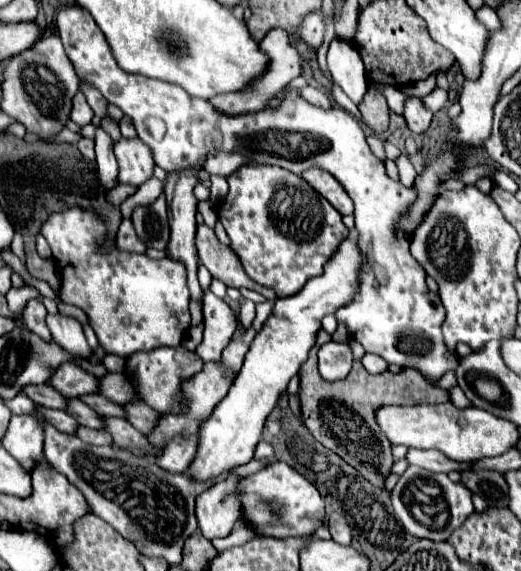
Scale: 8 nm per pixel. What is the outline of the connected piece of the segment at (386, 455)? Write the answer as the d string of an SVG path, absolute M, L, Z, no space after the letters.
M320 329L316 345L310 351L308 361L300 367L300 411L302 423L312 433L312 437L322 443L324 447L332 449L340 455L348 465L352 465L362 477L366 477L374 487L384 489L384 481L390 475L394 465L392 459L392 443L380 429L376 421L376 411L384 405L436 405L448 401L448 391L436 389L424 381L420 371L416 369L402 369L400 373L378 373L372 375L364 369L360 361L354 361L352 375L342 381L324 381L318 373L318 349L328 343L332 337Z

